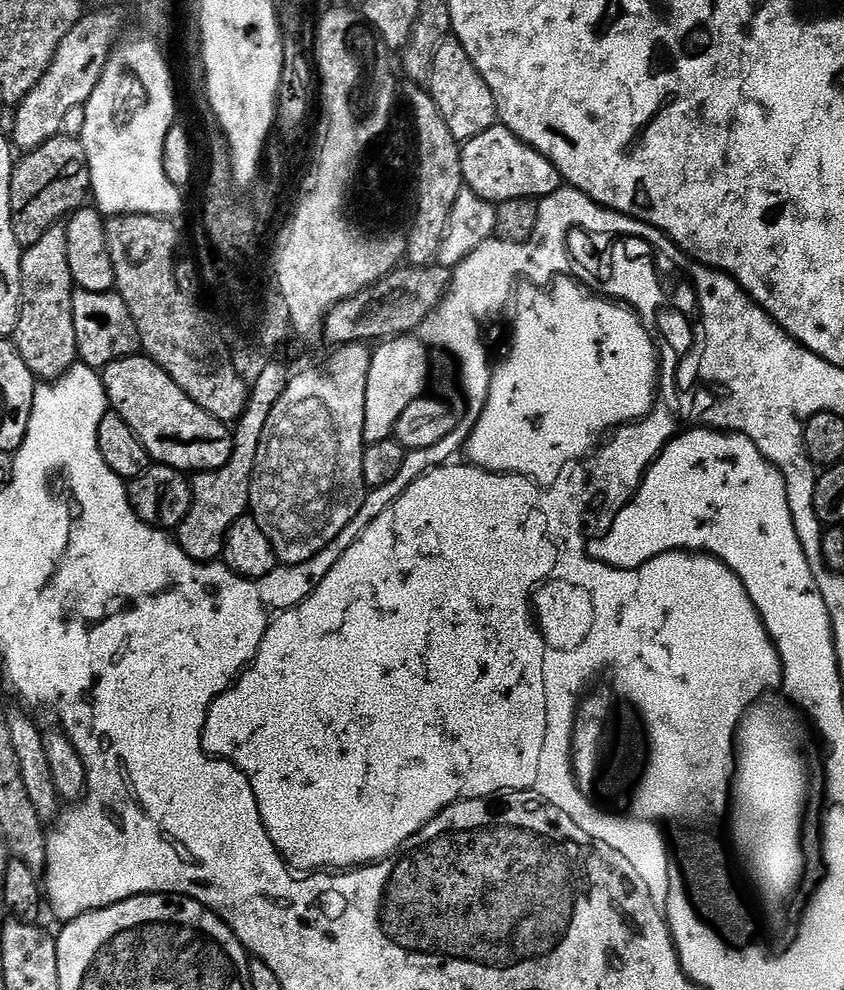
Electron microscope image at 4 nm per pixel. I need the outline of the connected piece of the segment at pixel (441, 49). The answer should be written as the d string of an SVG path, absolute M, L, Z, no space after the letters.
M455 38L444 39L433 54L432 77L428 86L434 102L450 132L459 142L471 142L475 136L490 130L497 123L496 99L486 86L482 74Z

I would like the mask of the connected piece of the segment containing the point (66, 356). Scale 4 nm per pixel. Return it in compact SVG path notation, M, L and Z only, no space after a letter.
M67 227L51 228L39 242L27 245L20 258L20 273L22 298L20 321L14 333L14 347L33 376L44 382L51 382L66 375L78 360L72 313L74 285L68 261Z

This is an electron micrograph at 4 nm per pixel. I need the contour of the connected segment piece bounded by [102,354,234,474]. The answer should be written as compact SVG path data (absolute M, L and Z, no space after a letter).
M147 355L127 356L106 365L102 370L102 379L111 411L118 413L128 423L130 430L134 430L134 434L140 439L142 446L146 446L149 457L155 463L176 468L185 474L195 474L226 466L226 462L232 457L234 436L229 425L206 414L206 410L198 407L172 381L170 374L166 374L166 370L159 368L153 360L148 359Z

